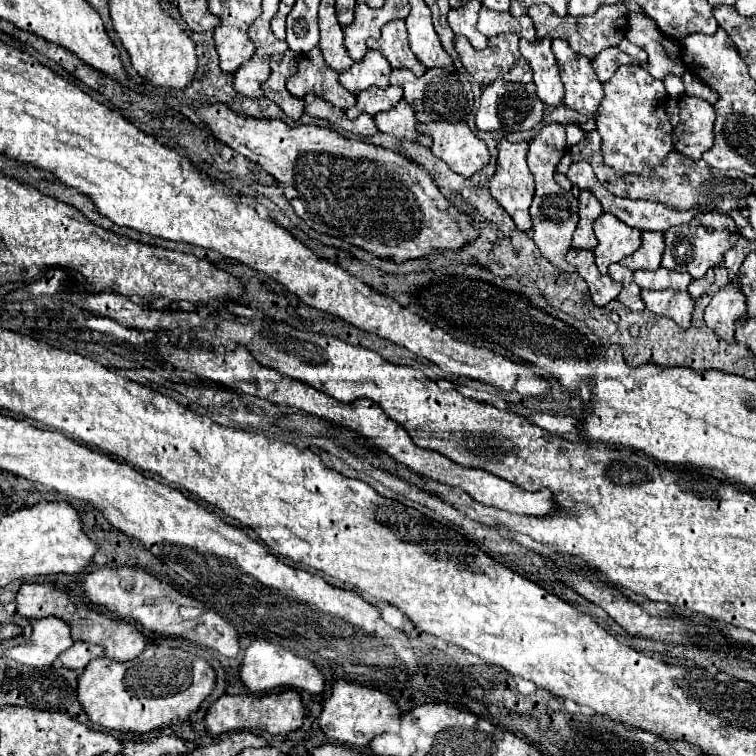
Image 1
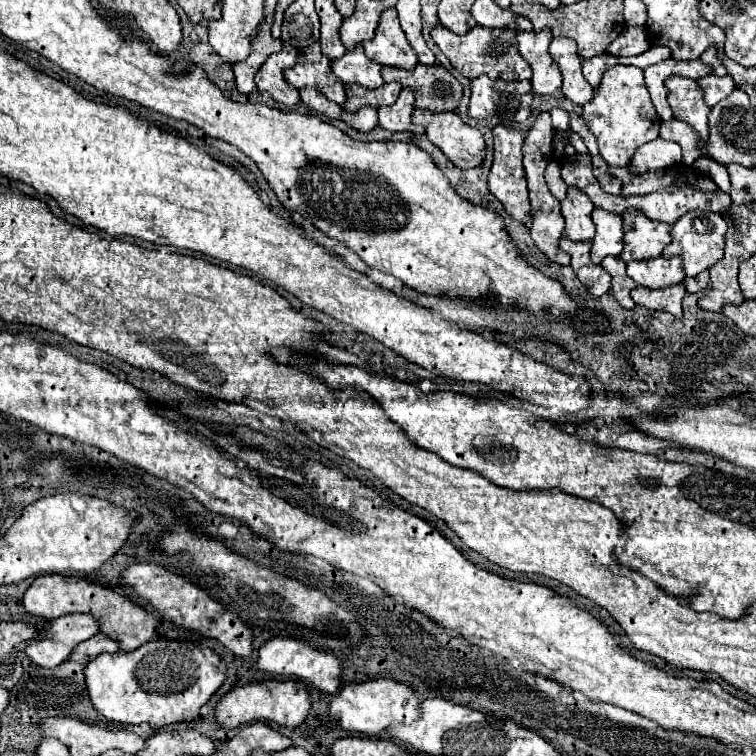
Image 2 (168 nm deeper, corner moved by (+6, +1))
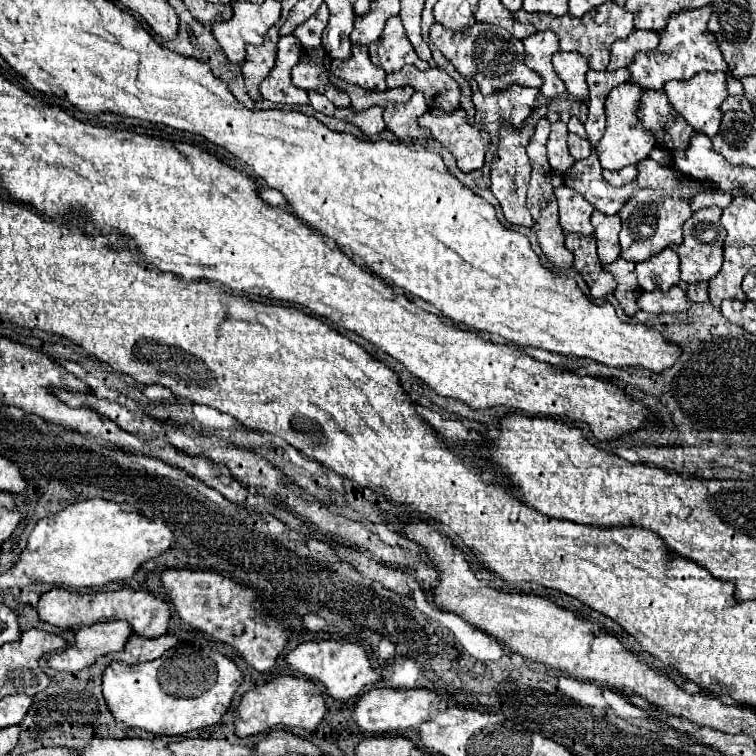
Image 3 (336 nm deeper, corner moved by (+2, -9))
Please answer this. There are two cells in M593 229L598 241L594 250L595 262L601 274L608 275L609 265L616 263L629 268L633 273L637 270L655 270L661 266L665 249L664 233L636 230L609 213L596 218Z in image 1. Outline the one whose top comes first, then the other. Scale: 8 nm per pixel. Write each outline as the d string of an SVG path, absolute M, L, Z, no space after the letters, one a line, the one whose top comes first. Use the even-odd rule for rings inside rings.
M604 213L596 218L593 229L598 241L595 262L601 274L608 275L609 265L619 263L642 246L642 231L620 222L613 214Z
M642 231L642 246L618 264L629 268L633 273L637 270L655 270L661 266L664 249L664 233Z

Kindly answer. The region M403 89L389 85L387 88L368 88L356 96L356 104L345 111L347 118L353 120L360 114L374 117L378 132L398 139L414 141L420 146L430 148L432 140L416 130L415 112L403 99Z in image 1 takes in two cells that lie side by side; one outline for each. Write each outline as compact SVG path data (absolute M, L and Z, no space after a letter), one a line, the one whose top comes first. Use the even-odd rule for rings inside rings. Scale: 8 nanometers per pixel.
M389 85L387 88L368 88L356 96L356 104L345 111L347 118L353 120L360 114L369 114L374 117L379 112L391 110L397 103L403 99L403 89L399 86Z
M401 99L391 110L379 112L378 115L375 115L374 122L378 132L382 134L414 141L419 143L420 146L427 148L432 145L430 137L421 135L416 130L418 120L416 120L415 112L404 99Z

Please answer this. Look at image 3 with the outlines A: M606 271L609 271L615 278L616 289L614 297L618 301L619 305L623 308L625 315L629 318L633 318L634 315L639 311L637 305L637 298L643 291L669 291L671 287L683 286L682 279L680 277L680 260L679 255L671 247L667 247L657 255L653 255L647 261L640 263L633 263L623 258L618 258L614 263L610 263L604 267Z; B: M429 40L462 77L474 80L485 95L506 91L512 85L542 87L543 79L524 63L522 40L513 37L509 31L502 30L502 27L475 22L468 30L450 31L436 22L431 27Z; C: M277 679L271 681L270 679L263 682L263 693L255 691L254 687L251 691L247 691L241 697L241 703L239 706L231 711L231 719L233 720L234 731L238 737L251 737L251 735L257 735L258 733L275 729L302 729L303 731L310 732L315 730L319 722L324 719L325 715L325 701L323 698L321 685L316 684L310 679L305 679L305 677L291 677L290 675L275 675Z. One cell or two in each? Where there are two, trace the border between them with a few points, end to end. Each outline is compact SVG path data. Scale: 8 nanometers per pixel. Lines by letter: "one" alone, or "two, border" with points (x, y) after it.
A: two, border (635, 263), (636, 281), (642, 291)
B: one
C: one

